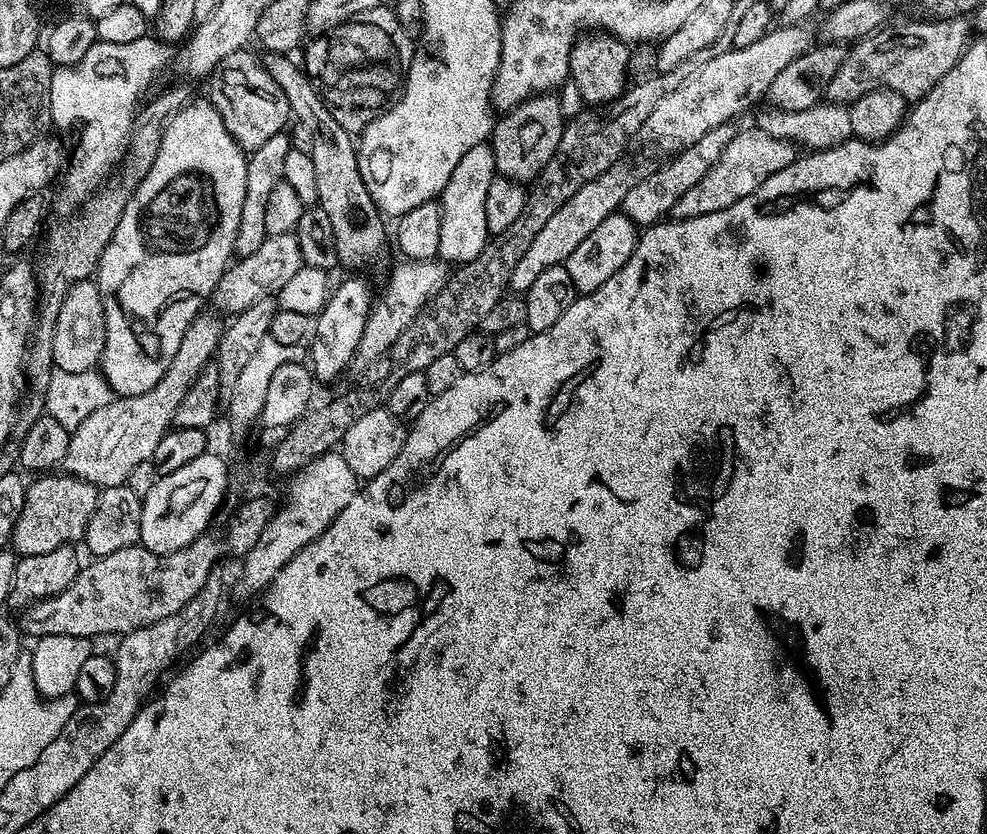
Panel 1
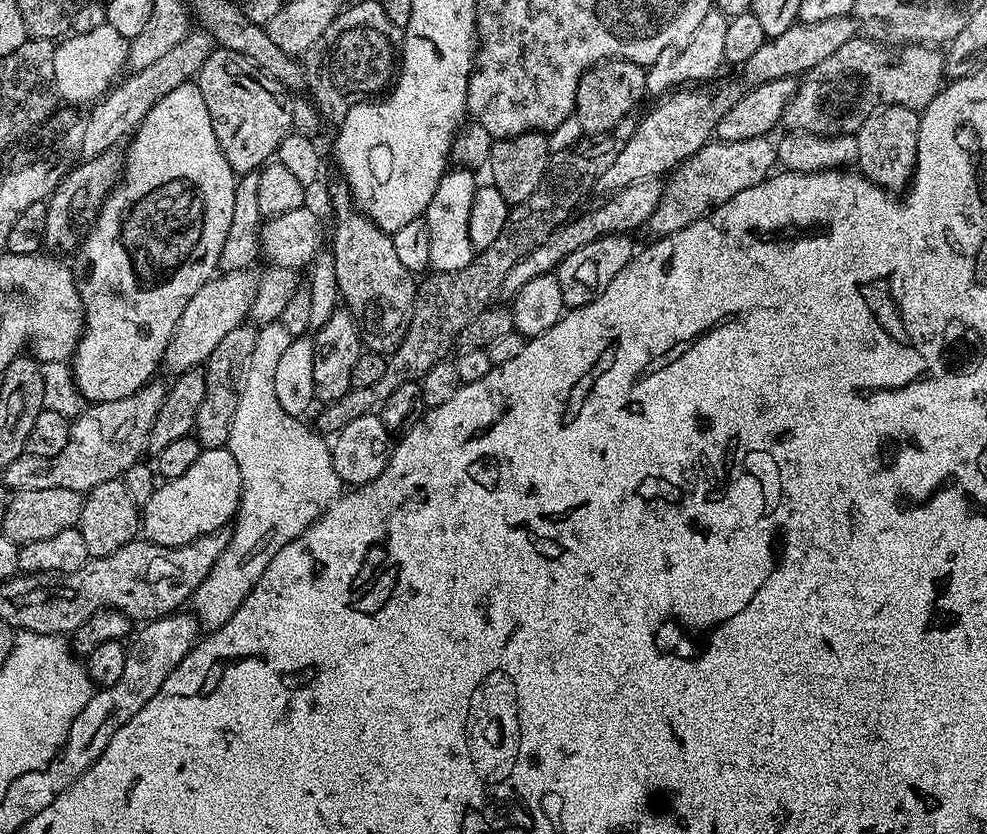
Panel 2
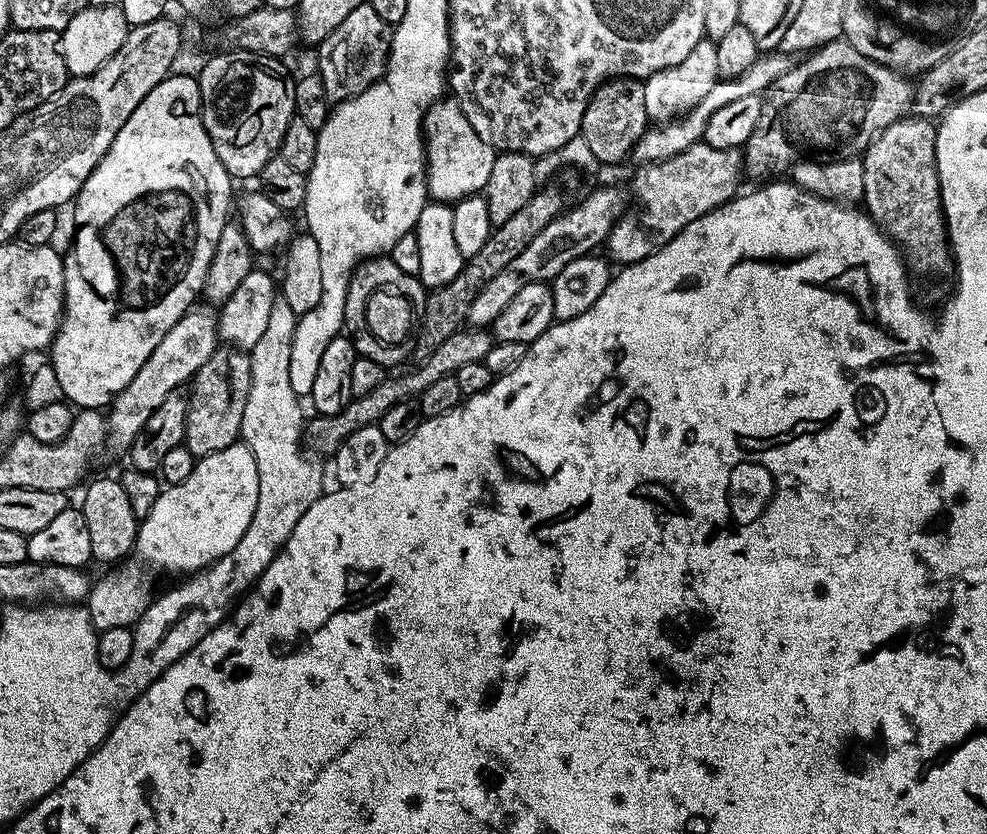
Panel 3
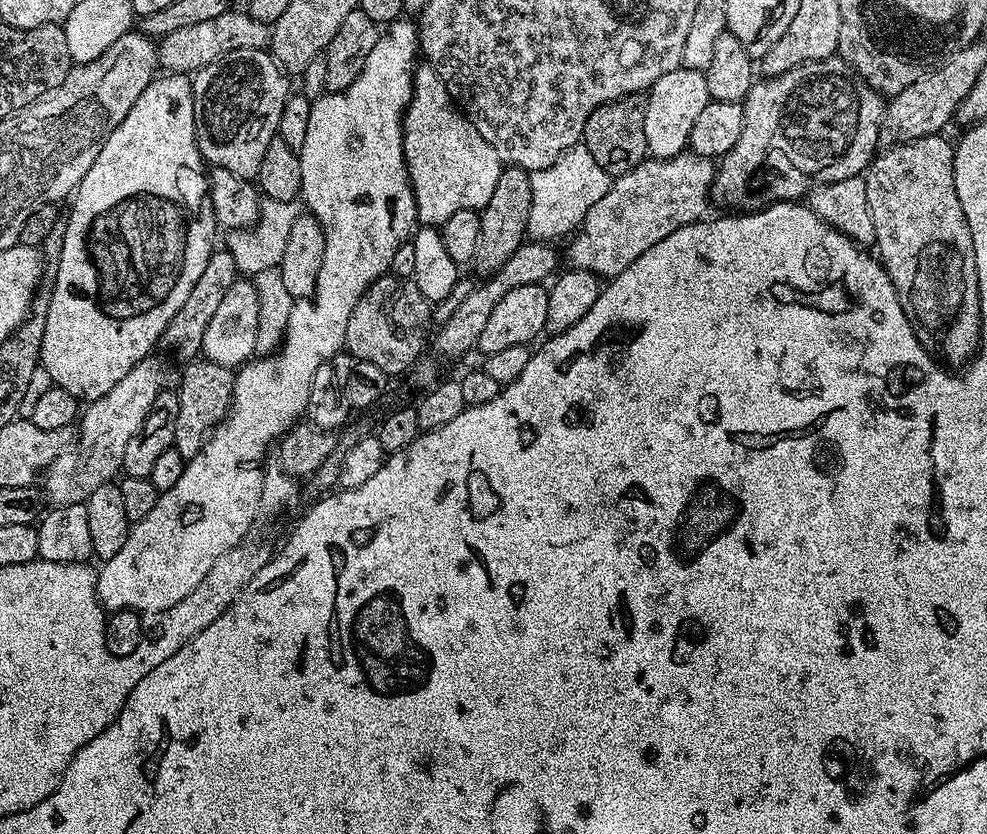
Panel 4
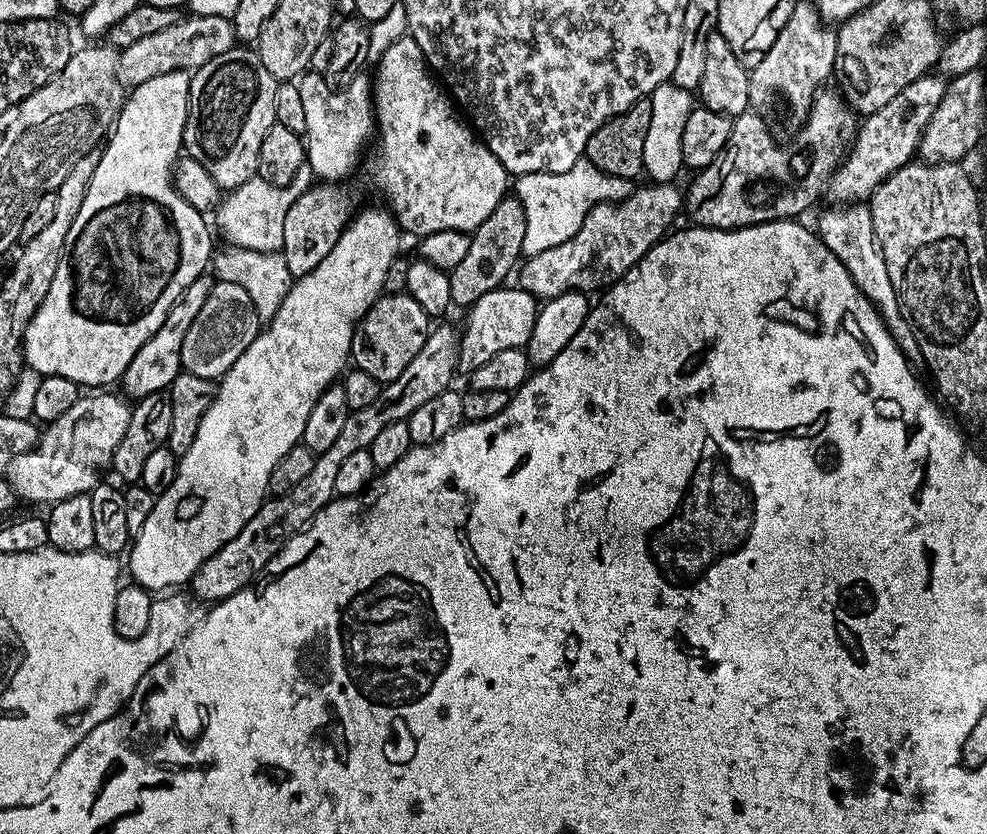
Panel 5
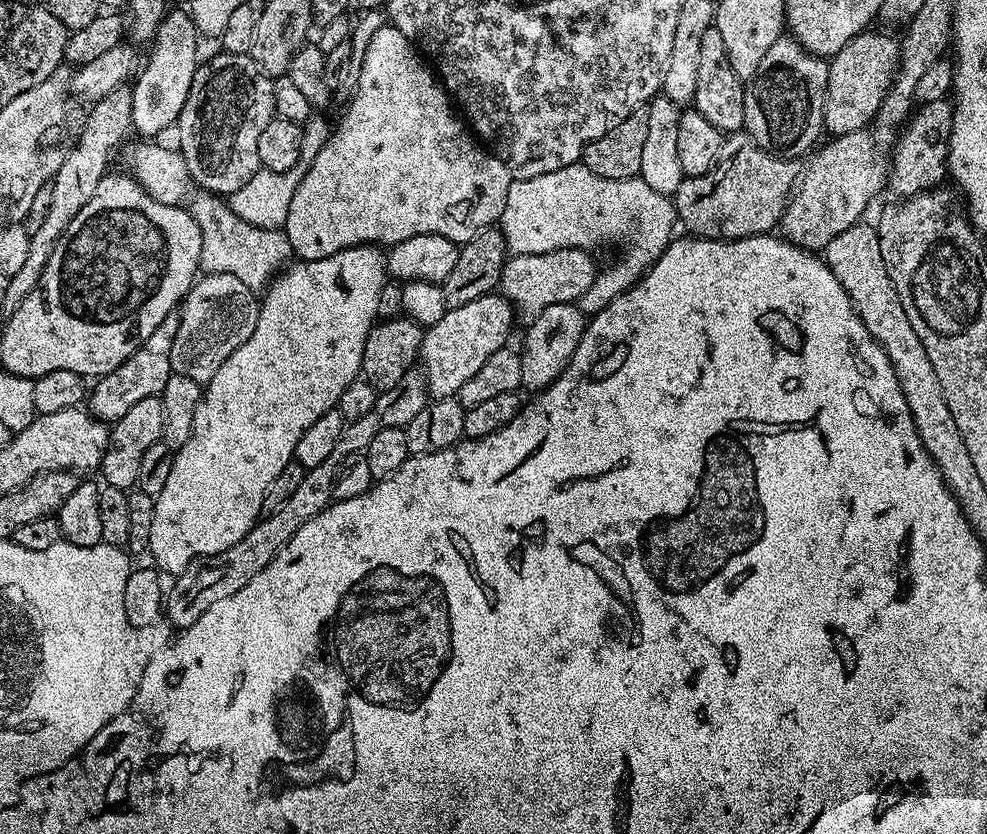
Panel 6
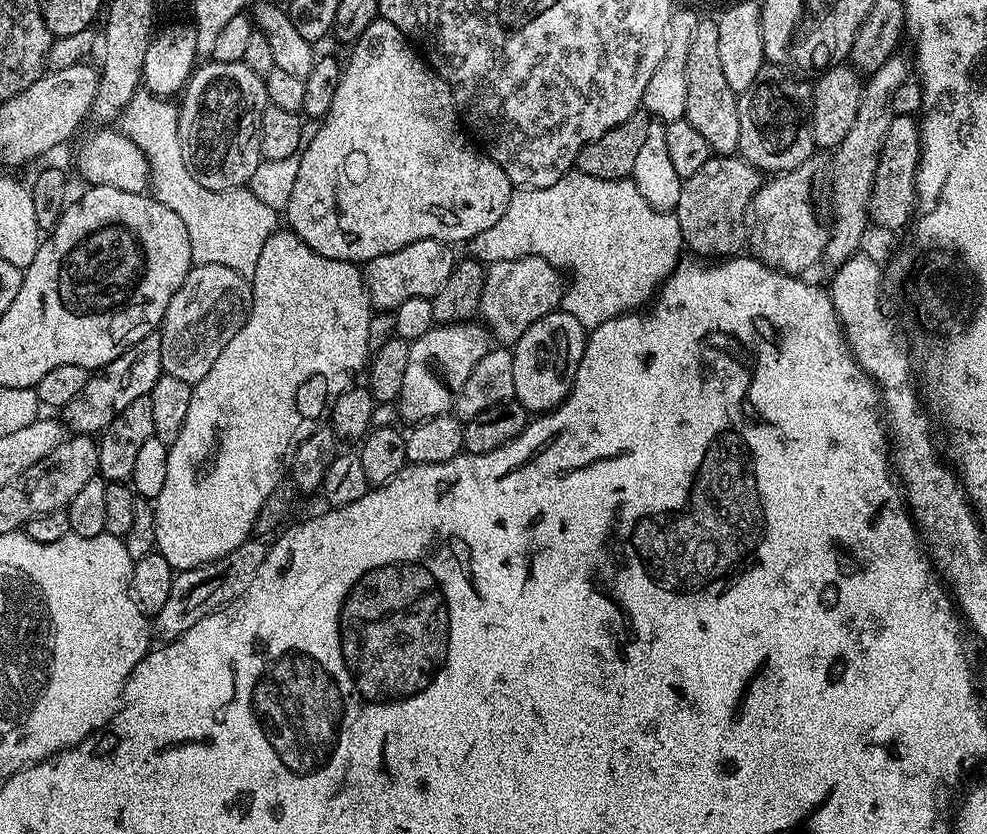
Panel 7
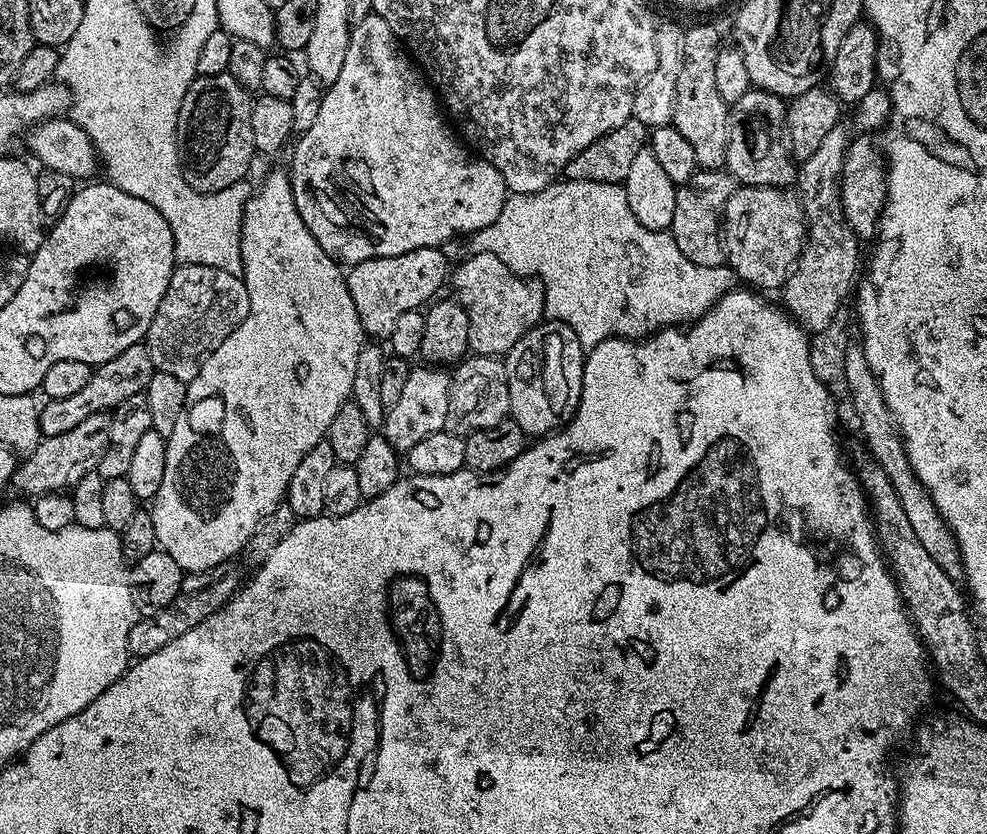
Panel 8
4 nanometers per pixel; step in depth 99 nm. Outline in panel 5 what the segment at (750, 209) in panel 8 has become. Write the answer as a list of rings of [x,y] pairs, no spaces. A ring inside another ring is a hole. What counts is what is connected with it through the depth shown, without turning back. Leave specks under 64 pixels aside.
[[[940,74],[919,76],[910,82],[910,86],[906,86],[906,90],[890,98],[882,110],[874,110],[874,114],[863,117],[848,155],[828,182],[827,195],[832,195],[836,202],[864,202],[871,198],[883,180],[890,178],[890,174],[897,172],[917,155],[922,134],[934,110],[938,110],[938,102],[942,102],[945,87],[945,77]]]

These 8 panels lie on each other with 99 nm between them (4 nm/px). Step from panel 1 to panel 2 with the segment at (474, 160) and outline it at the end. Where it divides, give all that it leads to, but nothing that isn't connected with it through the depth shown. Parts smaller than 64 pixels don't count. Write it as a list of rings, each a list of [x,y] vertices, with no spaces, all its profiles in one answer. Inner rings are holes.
[[[463,166],[453,167],[445,172],[438,182],[438,190],[434,190],[434,198],[430,198],[430,206],[424,211],[424,221],[430,229],[430,262],[432,272],[449,272],[462,270],[462,266],[470,266],[474,255],[470,242],[470,206],[474,206],[474,194],[478,187],[473,173]]]

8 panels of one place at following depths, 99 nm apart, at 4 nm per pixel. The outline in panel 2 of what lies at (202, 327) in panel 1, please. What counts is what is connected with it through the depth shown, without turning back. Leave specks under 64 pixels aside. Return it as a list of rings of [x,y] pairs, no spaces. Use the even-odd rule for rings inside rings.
[[[149,382],[133,396],[114,402],[89,403],[79,416],[71,421],[70,442],[54,458],[38,458],[38,454],[23,452],[2,474],[3,487],[12,492],[22,490],[74,490],[87,494],[102,482],[119,480],[130,466],[145,455],[158,410],[164,401],[165,385]]]

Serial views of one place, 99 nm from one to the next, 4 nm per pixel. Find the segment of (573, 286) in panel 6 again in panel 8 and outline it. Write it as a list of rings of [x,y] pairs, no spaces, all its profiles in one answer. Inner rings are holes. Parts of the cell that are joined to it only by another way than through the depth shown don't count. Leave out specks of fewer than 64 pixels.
[[[476,250],[469,260],[464,260],[460,265],[455,265],[450,276],[450,288],[454,291],[455,299],[466,310],[470,322],[470,334],[468,335],[468,347],[478,356],[495,356],[497,358],[507,357],[509,350],[524,337],[531,328],[545,319],[544,314],[544,286],[535,278],[525,278],[514,274],[502,258],[498,258],[492,252]]]

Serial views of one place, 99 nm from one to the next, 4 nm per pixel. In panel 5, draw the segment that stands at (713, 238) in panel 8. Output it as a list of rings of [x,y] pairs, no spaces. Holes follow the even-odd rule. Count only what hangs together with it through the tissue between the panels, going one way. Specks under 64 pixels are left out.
[[[820,90],[816,93],[815,100],[812,101],[812,110],[808,115],[808,122],[800,129],[799,132],[795,133],[794,140],[797,140],[796,148],[783,148],[777,137],[774,135],[771,128],[768,127],[767,122],[761,118],[757,112],[746,111],[742,115],[735,117],[732,121],[732,133],[728,139],[728,144],[723,150],[720,151],[720,156],[713,164],[706,166],[705,168],[699,169],[695,173],[696,176],[692,180],[692,185],[689,186],[688,192],[686,188],[686,216],[688,216],[693,225],[702,228],[745,228],[746,226],[754,226],[755,224],[765,224],[771,220],[790,220],[793,218],[803,217],[803,212],[815,202],[816,199],[821,195],[825,195],[828,187],[829,180],[832,179],[833,172],[840,167],[845,156],[848,155],[848,150],[852,146],[853,140],[856,139],[856,129],[858,127],[858,116],[857,113],[853,112],[849,108],[848,103],[843,100],[843,97],[838,95],[835,91],[824,92],[828,90]]]

